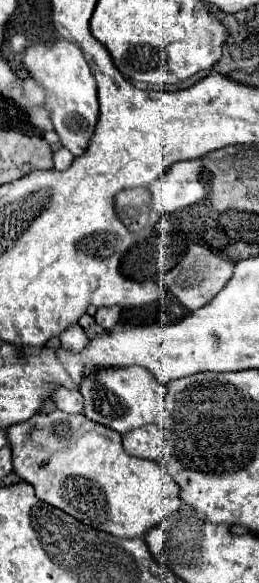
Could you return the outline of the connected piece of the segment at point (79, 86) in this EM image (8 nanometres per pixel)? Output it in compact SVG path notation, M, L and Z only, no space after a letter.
M55 38L53 41L41 41L33 43L29 48L30 53L23 59L23 64L27 64L26 68L30 76L33 76L41 86L45 86L47 90L47 100L45 100L45 108L51 112L51 120L55 126L55 132L61 136L61 142L67 150L71 150L75 156L77 154L85 154L89 140L95 134L95 124L99 118L99 100L97 100L97 84L95 78L91 74L91 68L83 56L83 52L69 40L63 38Z

